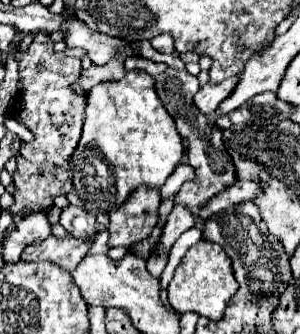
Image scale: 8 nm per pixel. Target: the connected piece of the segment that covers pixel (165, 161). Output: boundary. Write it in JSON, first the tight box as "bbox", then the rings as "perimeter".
{"bbox":[71,72,185,216],"perimeter":[[[127,72],[119,82],[97,84],[87,96],[81,140],[71,156],[73,190],[83,200],[85,212],[93,216],[109,214],[111,210],[121,208],[127,202],[127,196],[131,196],[139,186],[159,190],[183,160],[183,154],[185,142],[175,128],[175,120],[171,120],[171,114],[165,112],[159,96],[155,94],[155,80],[145,72]]]}

